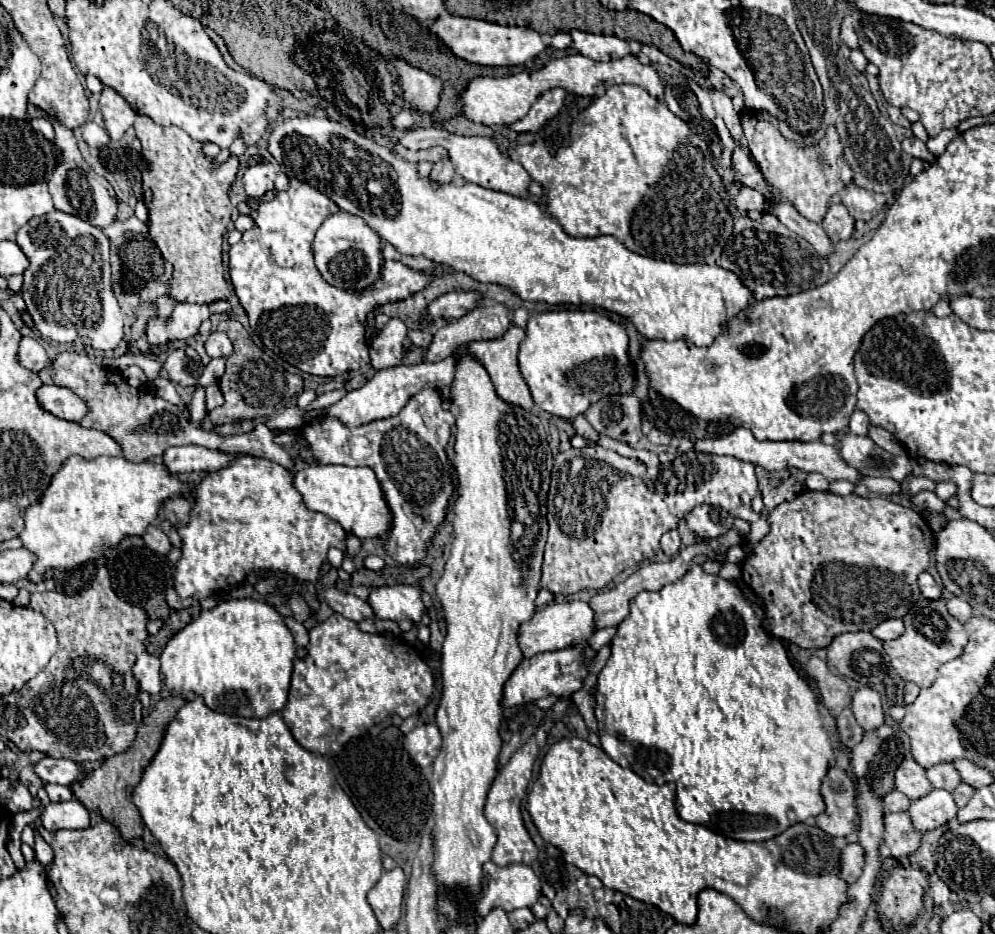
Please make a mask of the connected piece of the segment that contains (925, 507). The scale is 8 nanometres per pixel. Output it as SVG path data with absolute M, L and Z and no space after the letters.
M920 491L920 493L916 493L916 495L910 497L910 503L914 505L916 511L930 511L930 513L932 511L942 513L942 509L946 505L942 499L936 497L934 491Z

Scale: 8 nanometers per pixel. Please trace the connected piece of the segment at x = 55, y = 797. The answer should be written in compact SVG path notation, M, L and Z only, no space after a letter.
M46 783L46 785L44 785L44 789L46 789L46 793L48 793L50 801L70 801L70 799L74 799L74 795L72 795L70 787Z

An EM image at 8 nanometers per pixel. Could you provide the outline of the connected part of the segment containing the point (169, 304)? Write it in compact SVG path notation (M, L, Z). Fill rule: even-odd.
M162 295L162 297L158 297L156 299L156 311L158 311L158 315L170 315L172 313L172 309L174 309L174 305L176 305L176 301L168 295Z

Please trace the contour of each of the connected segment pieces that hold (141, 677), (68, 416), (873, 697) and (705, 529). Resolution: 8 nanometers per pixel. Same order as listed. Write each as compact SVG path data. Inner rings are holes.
M142 653L136 659L136 665L134 665L132 671L134 671L134 677L140 683L142 691L150 693L152 697L156 697L160 693L162 677L160 677L160 661L158 661L158 657Z
M42 385L36 391L36 399L42 409L52 413L58 419L66 421L80 421L86 415L84 401L76 397L72 391L66 387L56 387L56 385Z
M860 687L852 695L852 713L862 729L876 729L884 723L882 699L872 687Z
M700 505L700 507L696 507L692 513L686 515L686 523L688 523L688 527L694 533L698 533L704 539L720 537L728 529L728 525L724 527L720 523L720 515L718 515L718 511L712 505Z

